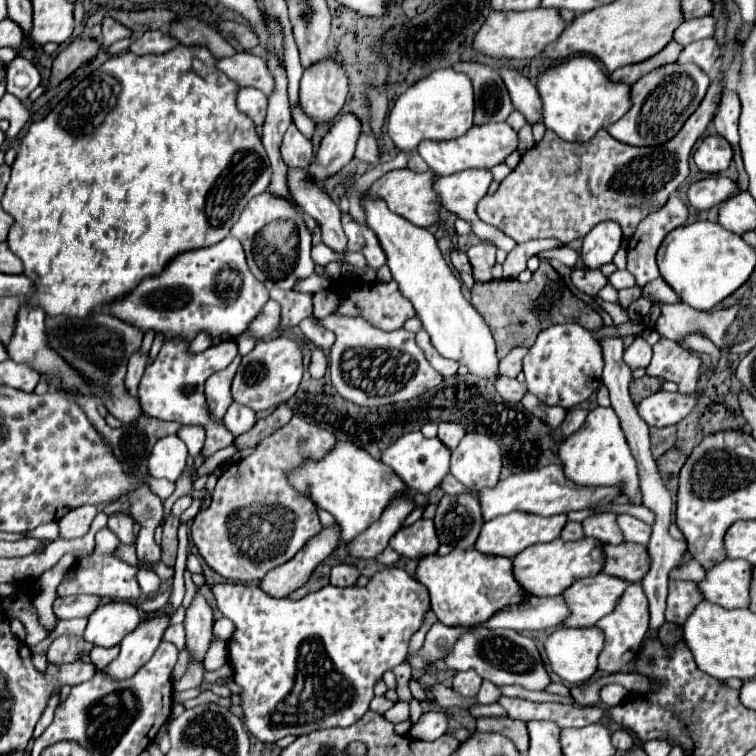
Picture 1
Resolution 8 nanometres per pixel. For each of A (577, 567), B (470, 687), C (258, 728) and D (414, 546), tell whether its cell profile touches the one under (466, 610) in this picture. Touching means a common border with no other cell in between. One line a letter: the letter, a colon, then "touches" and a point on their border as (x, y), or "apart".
A: touches (516, 579)
B: apart
C: touches (426, 588)
D: touches (426, 555)

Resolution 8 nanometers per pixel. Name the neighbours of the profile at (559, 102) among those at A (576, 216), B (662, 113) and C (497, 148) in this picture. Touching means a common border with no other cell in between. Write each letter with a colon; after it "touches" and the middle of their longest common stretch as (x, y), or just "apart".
A: touches (575, 140)
B: touches (627, 110)
C: apart

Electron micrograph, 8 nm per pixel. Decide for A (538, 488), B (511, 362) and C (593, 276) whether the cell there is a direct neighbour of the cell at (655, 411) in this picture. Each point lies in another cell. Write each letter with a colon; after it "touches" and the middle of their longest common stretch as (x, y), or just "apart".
A: apart
B: apart
C: apart

